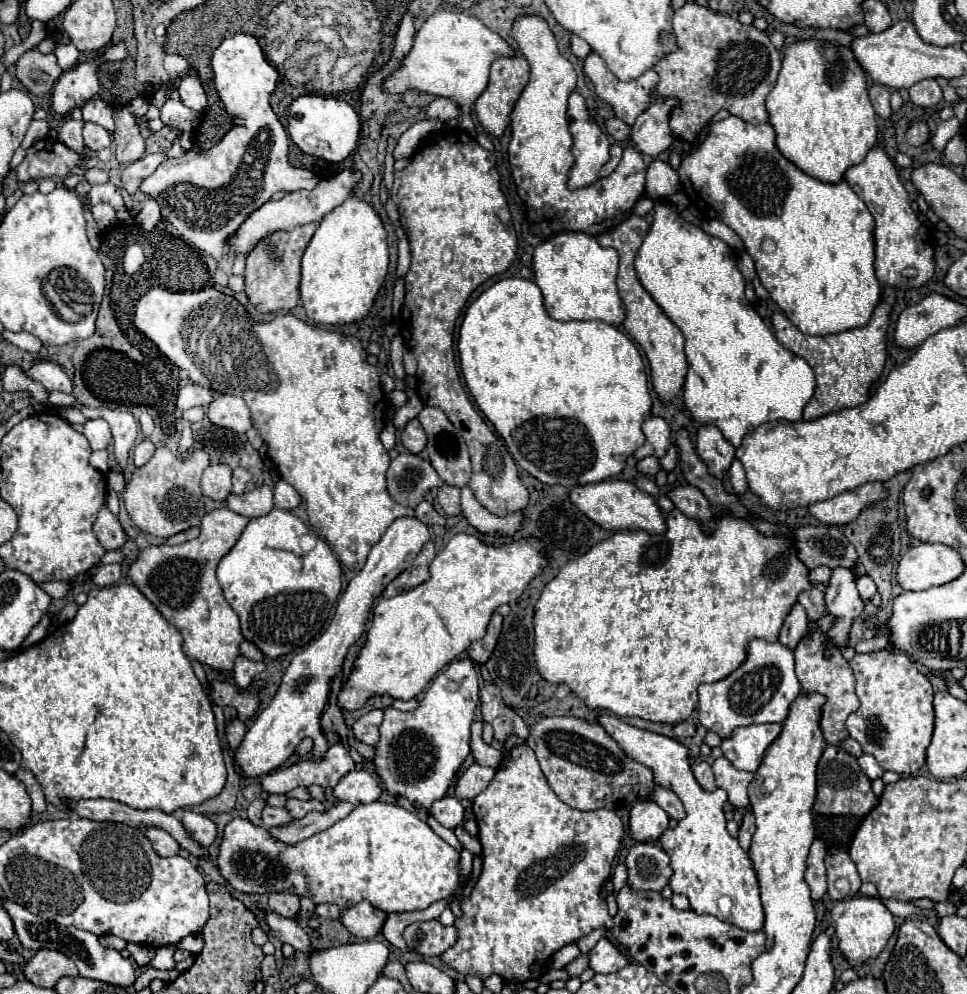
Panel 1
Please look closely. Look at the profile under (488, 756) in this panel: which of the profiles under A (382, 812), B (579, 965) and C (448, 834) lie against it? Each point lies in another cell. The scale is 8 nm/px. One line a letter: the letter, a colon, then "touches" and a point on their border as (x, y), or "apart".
A: apart
B: apart
C: apart

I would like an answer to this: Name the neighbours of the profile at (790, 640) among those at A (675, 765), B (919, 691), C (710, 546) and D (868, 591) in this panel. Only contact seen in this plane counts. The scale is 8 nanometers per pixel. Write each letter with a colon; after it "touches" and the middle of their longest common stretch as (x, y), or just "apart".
A: apart
B: apart
C: touches (784, 620)
D: apart

